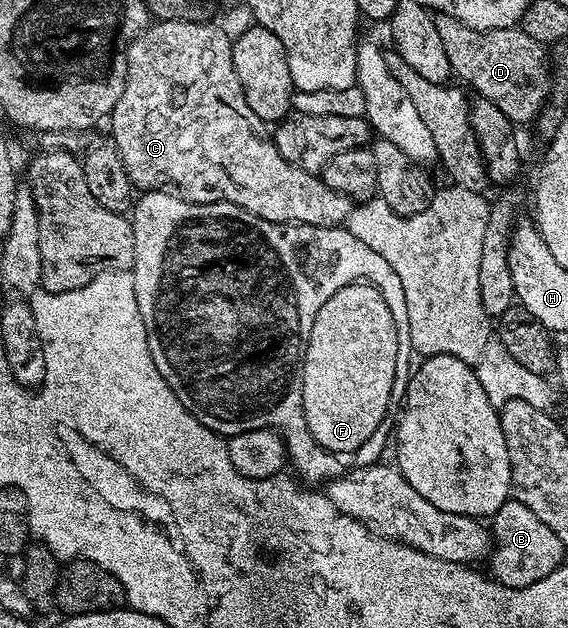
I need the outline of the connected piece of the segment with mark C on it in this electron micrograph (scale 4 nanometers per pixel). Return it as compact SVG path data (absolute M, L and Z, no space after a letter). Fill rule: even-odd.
M160 20L154 21L145 31L137 36L129 45L127 56L127 80L123 88L123 96L119 104L115 104L111 115L113 122L113 134L111 141L116 144L121 159L125 162L127 176L133 181L138 191L148 192L151 190L164 190L172 192L184 202L198 202L199 204L211 204L212 202L230 202L239 208L259 216L263 220L272 222L302 222L312 226L341 226L347 215L354 208L354 203L349 197L339 191L332 191L324 183L321 176L316 173L299 168L283 158L277 151L277 145L273 143L272 137L267 133L263 125L263 119L255 116L251 108L247 108L247 96L243 96L243 88L239 84L239 76L235 76L235 64L233 63L233 38L225 35L217 26L212 26L212 21L188 22L187 20Z

